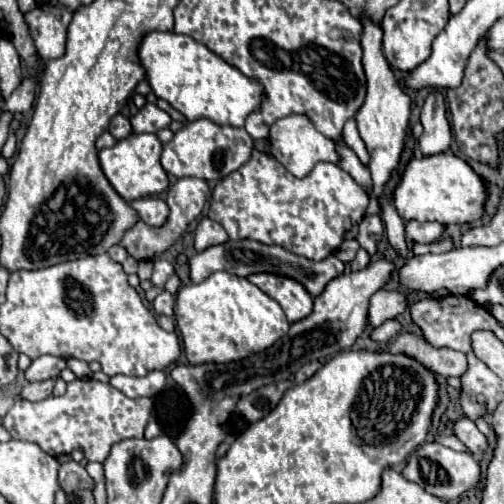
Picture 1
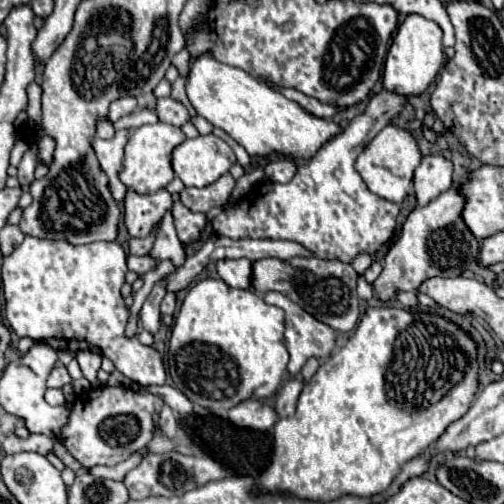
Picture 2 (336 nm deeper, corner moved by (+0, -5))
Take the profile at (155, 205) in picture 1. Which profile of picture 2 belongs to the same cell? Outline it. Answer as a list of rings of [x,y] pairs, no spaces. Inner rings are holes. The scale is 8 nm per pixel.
[[[159,281],[155,283],[153,291],[149,293],[149,297],[145,299],[143,307],[141,307],[141,323],[145,327],[145,331],[149,331],[151,335],[155,335],[159,331],[159,325],[161,325],[161,313],[159,313],[159,303],[161,299],[165,297],[165,281]]]

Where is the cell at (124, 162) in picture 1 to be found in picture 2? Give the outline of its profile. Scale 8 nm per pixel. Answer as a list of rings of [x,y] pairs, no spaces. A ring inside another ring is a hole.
[[[161,121],[155,125],[141,125],[129,135],[129,141],[125,145],[125,165],[119,175],[121,181],[139,193],[155,193],[167,187],[167,183],[171,183],[175,177],[171,169],[171,153],[183,141],[185,141],[185,133],[179,127]]]

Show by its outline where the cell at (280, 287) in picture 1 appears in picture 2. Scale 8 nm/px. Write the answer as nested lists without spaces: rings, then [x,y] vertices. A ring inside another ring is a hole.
[[[277,291],[265,293],[263,299],[265,299],[265,303],[275,305],[275,307],[281,307],[285,311],[285,343],[287,343],[287,351],[291,355],[289,365],[287,365],[287,371],[289,371],[291,377],[295,377],[301,371],[301,367],[307,363],[307,359],[317,357],[317,359],[325,361],[325,359],[329,359],[333,355],[333,351],[337,347],[337,337],[335,337],[335,331],[329,325],[317,321],[305,309],[301,309],[297,303],[289,301],[285,295],[281,295]]]

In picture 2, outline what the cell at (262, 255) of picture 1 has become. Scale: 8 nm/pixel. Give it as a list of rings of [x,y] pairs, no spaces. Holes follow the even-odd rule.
[[[291,257],[285,261],[261,259],[253,263],[253,289],[257,295],[279,291],[335,331],[351,331],[359,319],[357,277],[359,275],[349,263],[325,261],[317,257]]]

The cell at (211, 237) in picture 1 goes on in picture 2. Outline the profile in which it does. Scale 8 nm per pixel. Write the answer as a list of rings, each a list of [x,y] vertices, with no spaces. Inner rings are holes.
[[[221,259],[217,261],[217,273],[235,289],[251,289],[253,263],[249,259]]]

